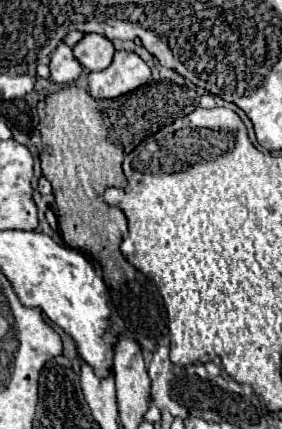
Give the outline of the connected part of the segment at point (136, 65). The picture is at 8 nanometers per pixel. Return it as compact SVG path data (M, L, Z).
M117 51L113 63L107 69L89 73L89 93L95 99L113 99L113 97L119 97L119 95L123 95L127 91L133 91L133 89L145 85L149 79L151 79L151 69L137 53L133 53L133 51Z

